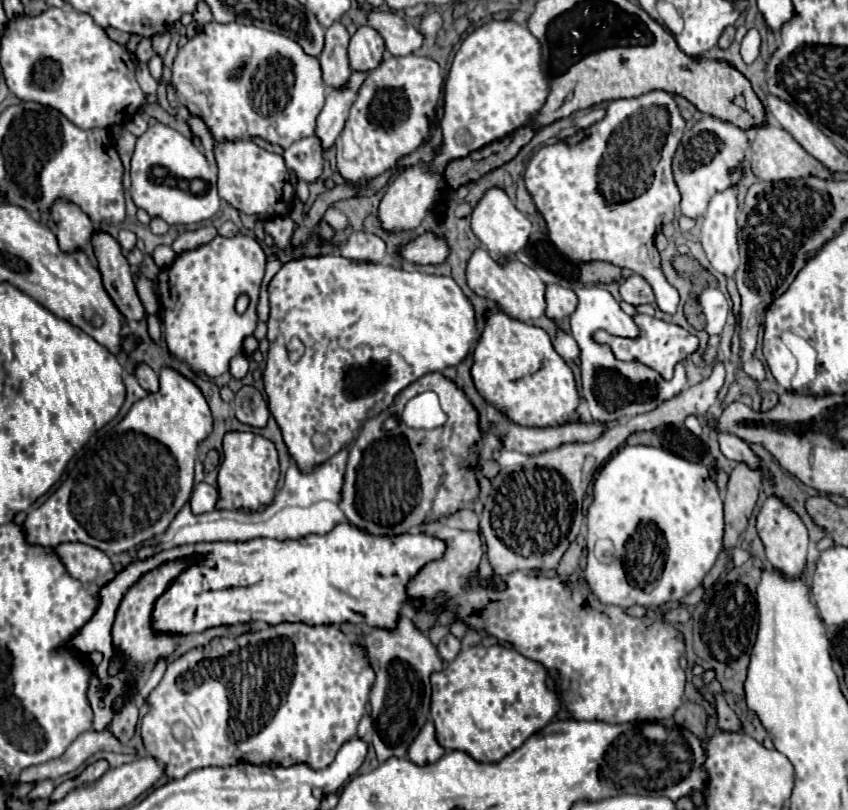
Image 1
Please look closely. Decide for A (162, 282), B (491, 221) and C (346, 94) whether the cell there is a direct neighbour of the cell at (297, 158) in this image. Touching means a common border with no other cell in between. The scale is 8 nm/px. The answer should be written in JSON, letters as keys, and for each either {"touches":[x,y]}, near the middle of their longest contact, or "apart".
{"A":"apart","B":"apart","C":{"touches":[319,141]}}

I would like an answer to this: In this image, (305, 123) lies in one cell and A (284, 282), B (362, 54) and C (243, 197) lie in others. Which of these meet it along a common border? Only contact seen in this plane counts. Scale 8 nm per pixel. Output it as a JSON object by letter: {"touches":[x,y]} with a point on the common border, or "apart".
{"A":"apart","B":"apart","C":{"touches":[233,140]}}

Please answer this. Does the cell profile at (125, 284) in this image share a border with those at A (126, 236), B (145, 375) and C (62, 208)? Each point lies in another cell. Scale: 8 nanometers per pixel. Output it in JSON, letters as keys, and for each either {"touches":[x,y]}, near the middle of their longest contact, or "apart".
{"A":{"touches":[120,246]},"B":"apart","C":{"touches":[91,242]}}

